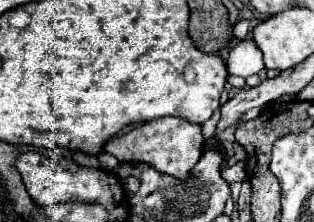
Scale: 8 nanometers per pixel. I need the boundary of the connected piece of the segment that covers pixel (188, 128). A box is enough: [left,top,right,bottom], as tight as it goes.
[103,116,205,180]

